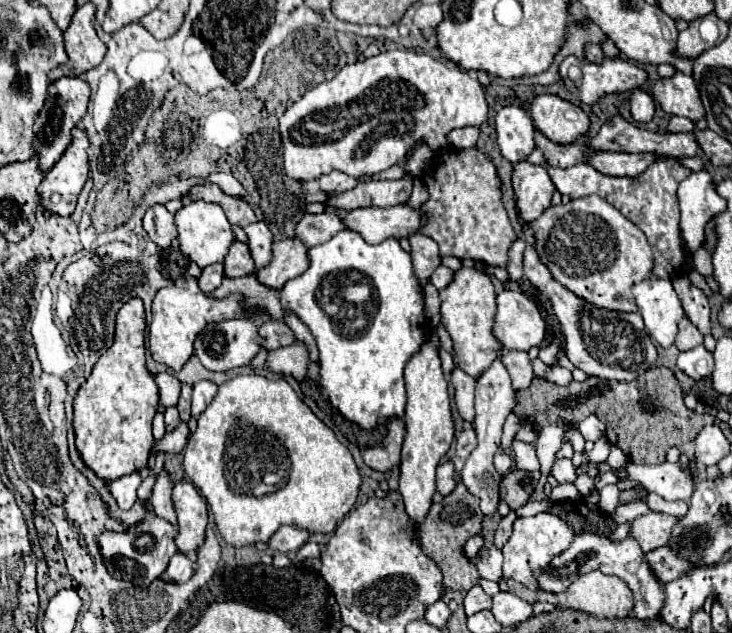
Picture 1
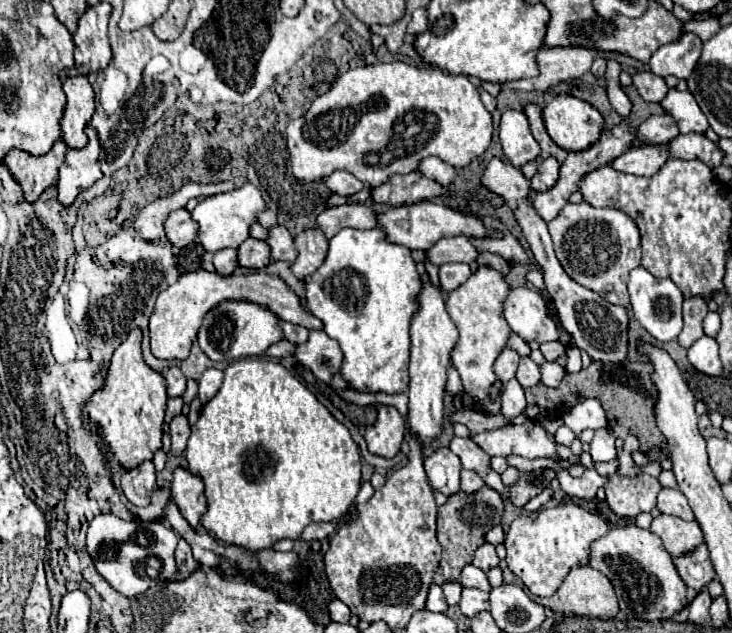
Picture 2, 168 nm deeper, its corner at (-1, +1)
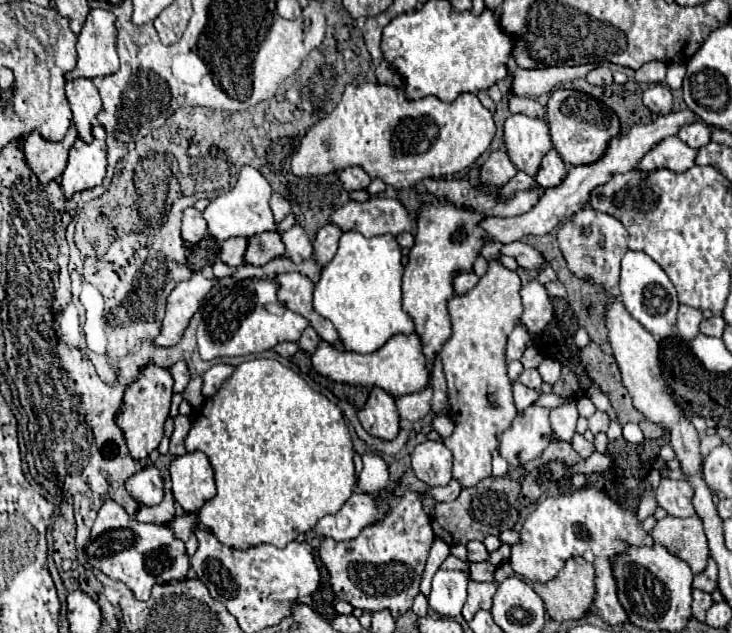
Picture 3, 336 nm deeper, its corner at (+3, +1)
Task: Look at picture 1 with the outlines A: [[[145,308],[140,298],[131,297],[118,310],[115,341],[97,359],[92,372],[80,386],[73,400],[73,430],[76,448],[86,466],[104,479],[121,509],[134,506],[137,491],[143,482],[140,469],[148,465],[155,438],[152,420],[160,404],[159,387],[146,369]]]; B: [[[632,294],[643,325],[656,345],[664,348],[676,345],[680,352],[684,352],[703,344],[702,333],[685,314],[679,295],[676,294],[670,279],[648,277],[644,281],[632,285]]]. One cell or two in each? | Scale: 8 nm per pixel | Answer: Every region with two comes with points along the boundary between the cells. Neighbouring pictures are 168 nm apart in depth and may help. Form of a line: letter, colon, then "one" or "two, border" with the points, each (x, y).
A: two, border (138, 471), (134, 470), (106, 483)
B: two, border (684, 313), (678, 323), (678, 330), (674, 339), (675, 344)

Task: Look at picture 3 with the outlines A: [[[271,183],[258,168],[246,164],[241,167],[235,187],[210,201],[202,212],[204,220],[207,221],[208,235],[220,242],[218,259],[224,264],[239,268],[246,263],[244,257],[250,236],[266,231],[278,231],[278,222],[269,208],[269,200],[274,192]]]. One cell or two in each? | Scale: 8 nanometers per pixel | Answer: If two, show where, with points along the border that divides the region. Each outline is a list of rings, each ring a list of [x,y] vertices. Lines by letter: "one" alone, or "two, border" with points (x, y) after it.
A: two, border (248, 238), (243, 235), (235, 235), (228, 237), (220, 243)

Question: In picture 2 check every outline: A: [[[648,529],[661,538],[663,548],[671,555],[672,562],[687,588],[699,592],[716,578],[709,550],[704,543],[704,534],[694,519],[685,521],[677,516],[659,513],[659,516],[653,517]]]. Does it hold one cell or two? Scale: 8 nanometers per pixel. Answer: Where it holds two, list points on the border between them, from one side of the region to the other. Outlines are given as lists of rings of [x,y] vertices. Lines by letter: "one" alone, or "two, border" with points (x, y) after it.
A: two, border (703, 543), (699, 543), (692, 550), (684, 554), (672, 557)

